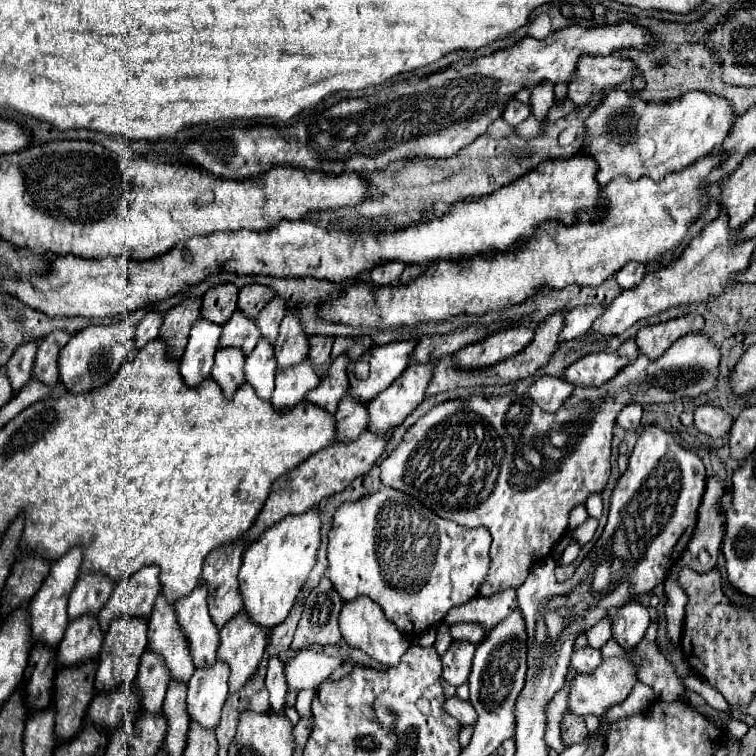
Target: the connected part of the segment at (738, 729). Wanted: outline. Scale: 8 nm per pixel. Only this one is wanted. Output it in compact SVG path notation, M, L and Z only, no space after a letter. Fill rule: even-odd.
M738 720L726 721L726 731L736 739L741 739L749 730L749 726Z

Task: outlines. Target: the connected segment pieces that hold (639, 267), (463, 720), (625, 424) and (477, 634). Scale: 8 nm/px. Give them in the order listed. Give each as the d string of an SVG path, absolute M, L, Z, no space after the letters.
M626 263L614 277L622 289L630 289L636 283L640 283L644 273L646 273L646 267L642 263Z
M450 697L444 701L444 711L452 717L456 717L460 721L462 727L468 727L468 725L474 725L476 723L476 715L474 715L474 709L468 701L462 701L458 697Z
M630 403L630 405L626 405L626 407L618 413L616 423L618 423L622 429L636 429L636 427L640 425L640 417L642 417L642 405Z
M456 623L450 627L450 633L456 641L470 641L470 643L476 643L476 641L482 641L484 639L484 631L478 623Z

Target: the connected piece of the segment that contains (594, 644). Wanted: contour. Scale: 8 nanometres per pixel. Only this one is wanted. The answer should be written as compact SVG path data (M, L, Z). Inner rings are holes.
M604 617L602 621L598 621L586 635L588 635L588 645L592 649L600 649L610 637L612 637L612 621L608 617Z

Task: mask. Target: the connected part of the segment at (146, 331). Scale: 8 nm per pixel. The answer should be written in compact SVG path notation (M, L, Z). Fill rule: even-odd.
M148 311L144 315L144 319L134 329L134 349L130 351L128 359L132 359L136 355L136 351L140 351L146 343L150 343L150 341L154 341L158 337L160 325L162 325L162 313Z

